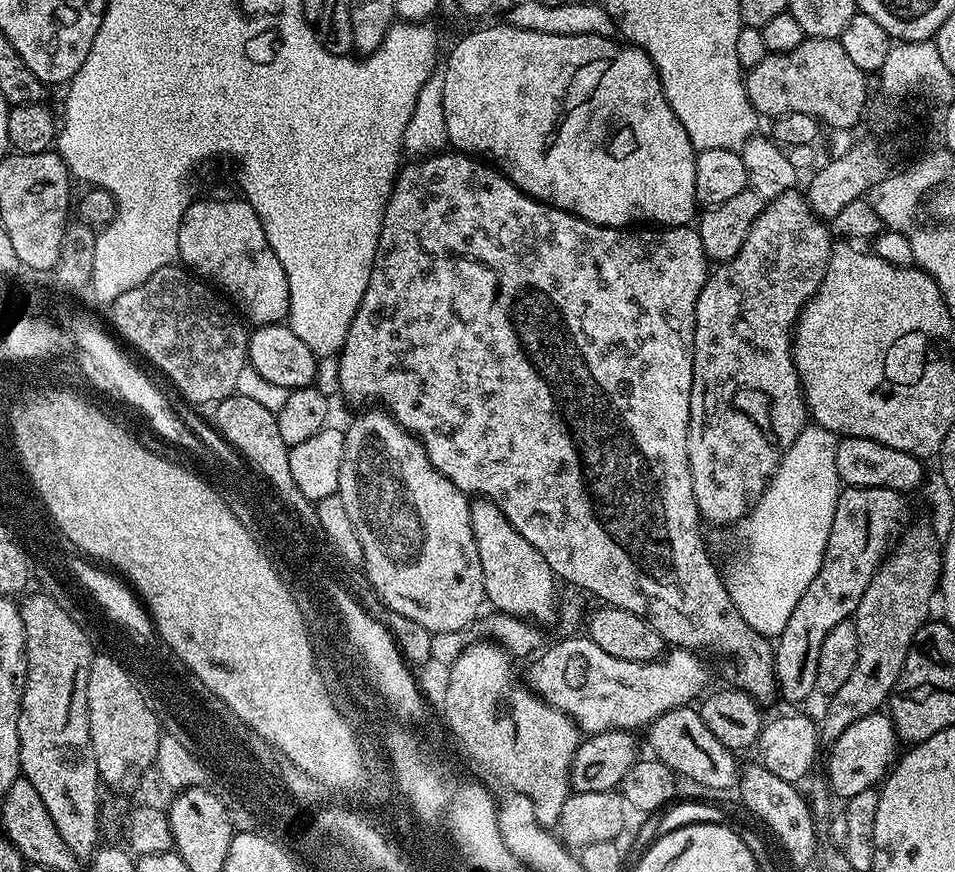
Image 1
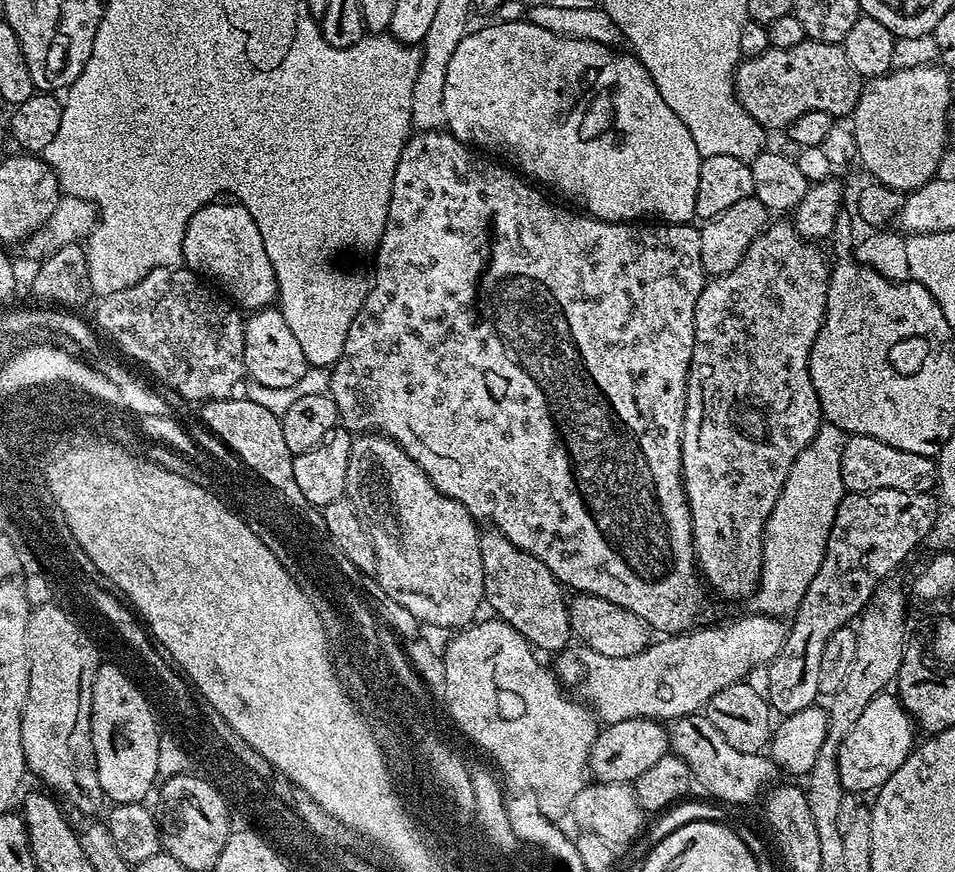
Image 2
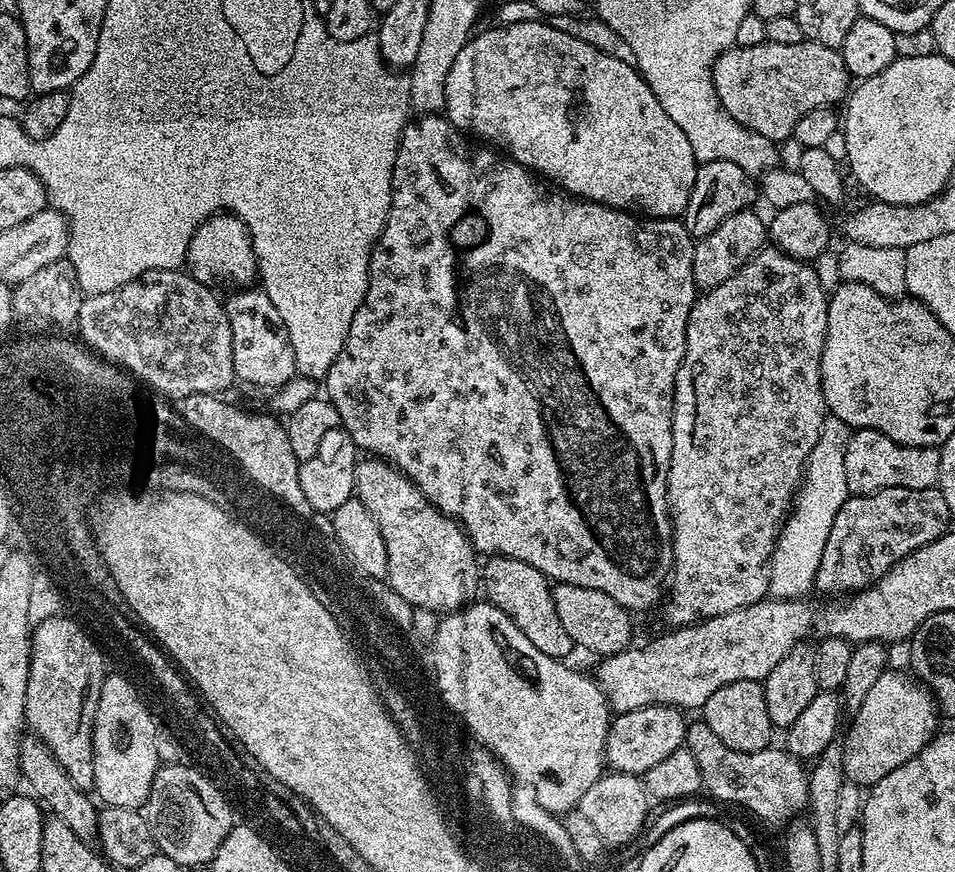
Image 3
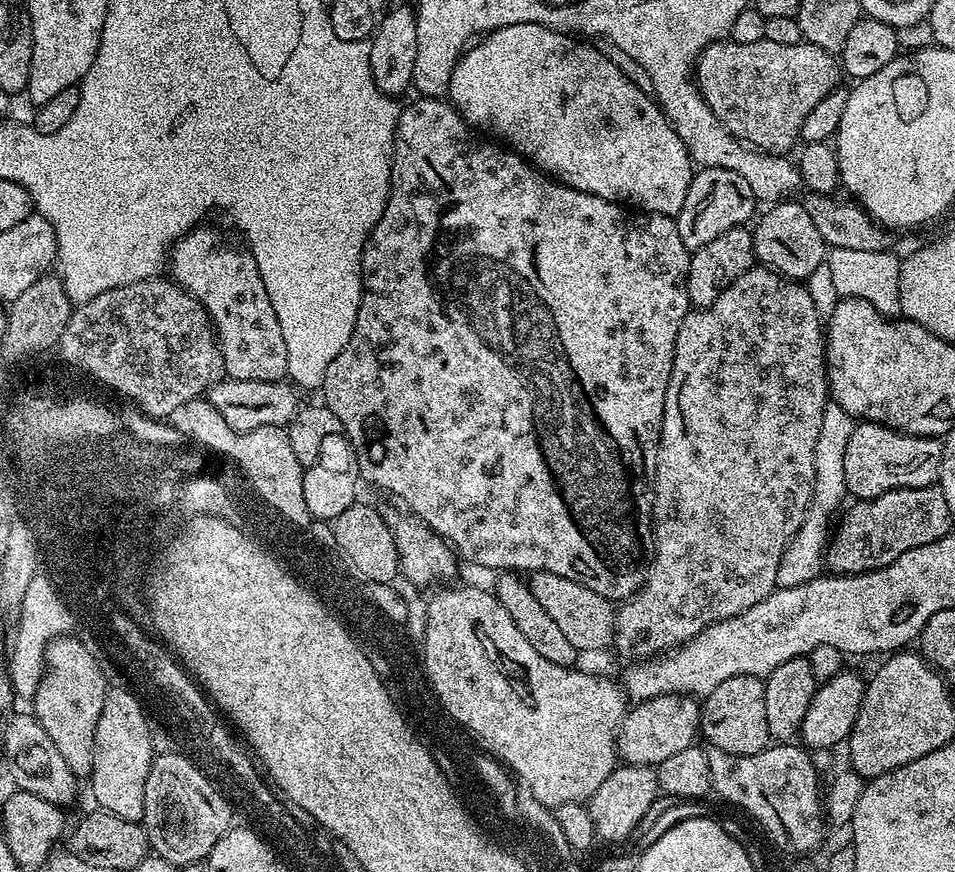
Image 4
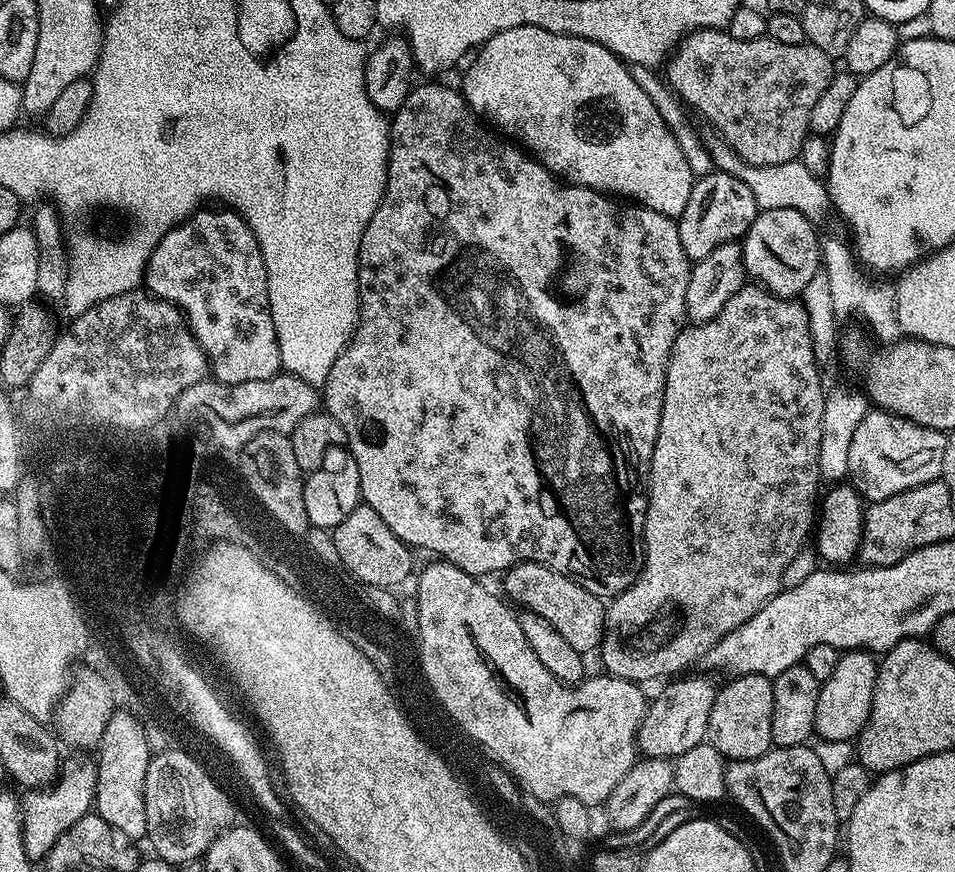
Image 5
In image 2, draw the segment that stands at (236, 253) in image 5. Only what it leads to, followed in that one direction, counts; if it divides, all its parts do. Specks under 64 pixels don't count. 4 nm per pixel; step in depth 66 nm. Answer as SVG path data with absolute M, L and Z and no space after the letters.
M269 306L251 313L244 320L244 371L247 379L264 388L292 388L307 372L310 366L298 338L294 338L286 318L282 318L279 307Z

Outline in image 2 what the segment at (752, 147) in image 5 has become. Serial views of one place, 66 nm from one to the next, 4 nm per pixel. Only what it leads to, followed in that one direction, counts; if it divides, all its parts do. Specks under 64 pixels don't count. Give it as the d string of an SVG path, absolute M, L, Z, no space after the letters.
M805 39L798 46L773 48L757 56L741 59L734 75L740 105L766 130L787 129L803 112L822 110L834 118L851 117L862 91L862 78L850 66L843 47Z

